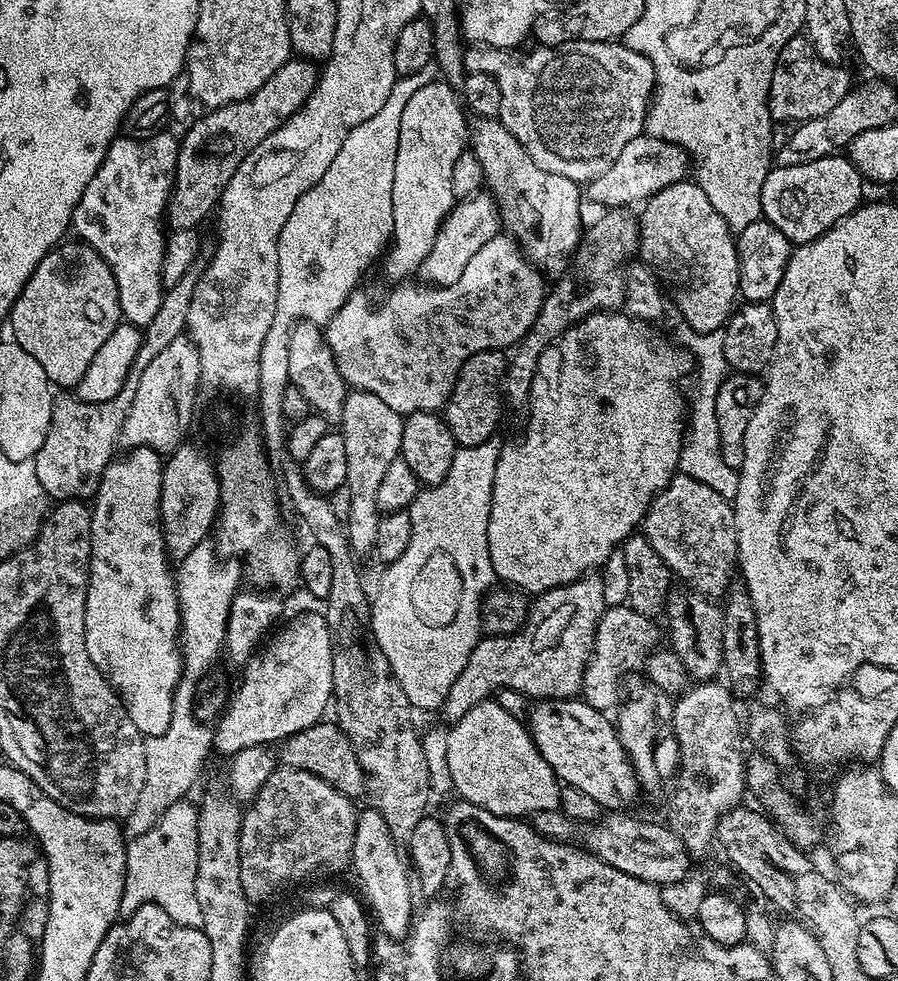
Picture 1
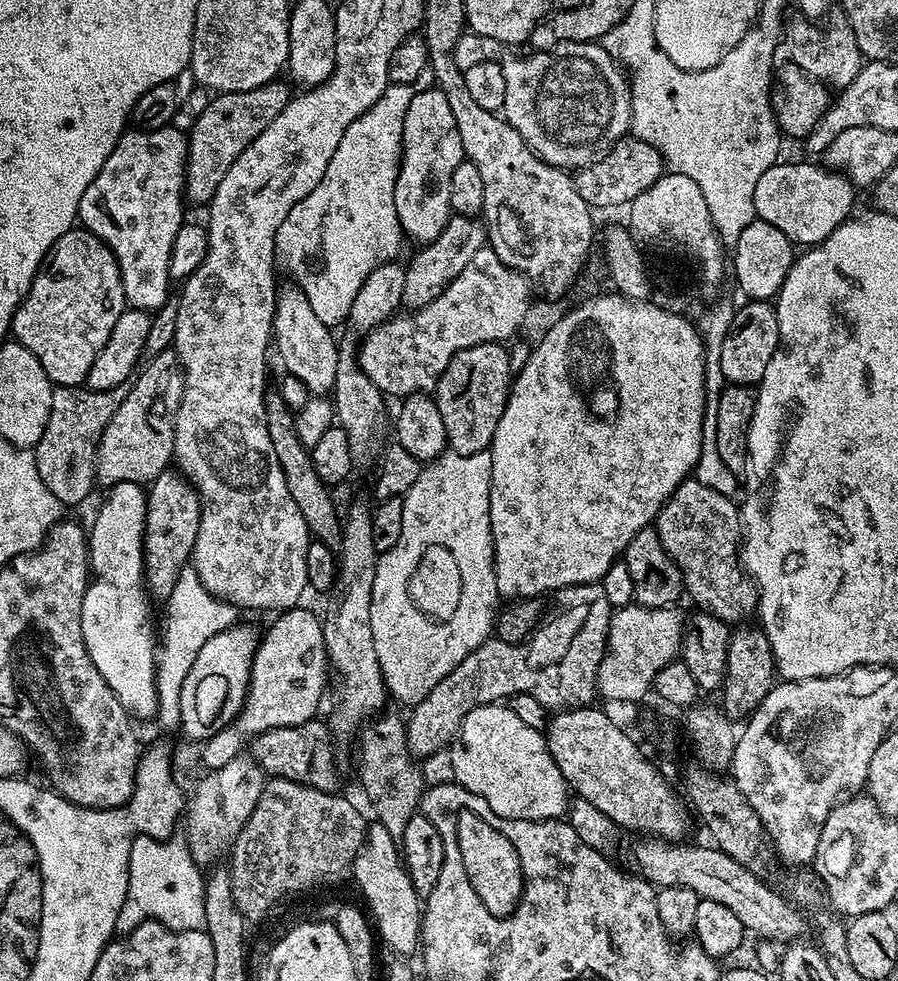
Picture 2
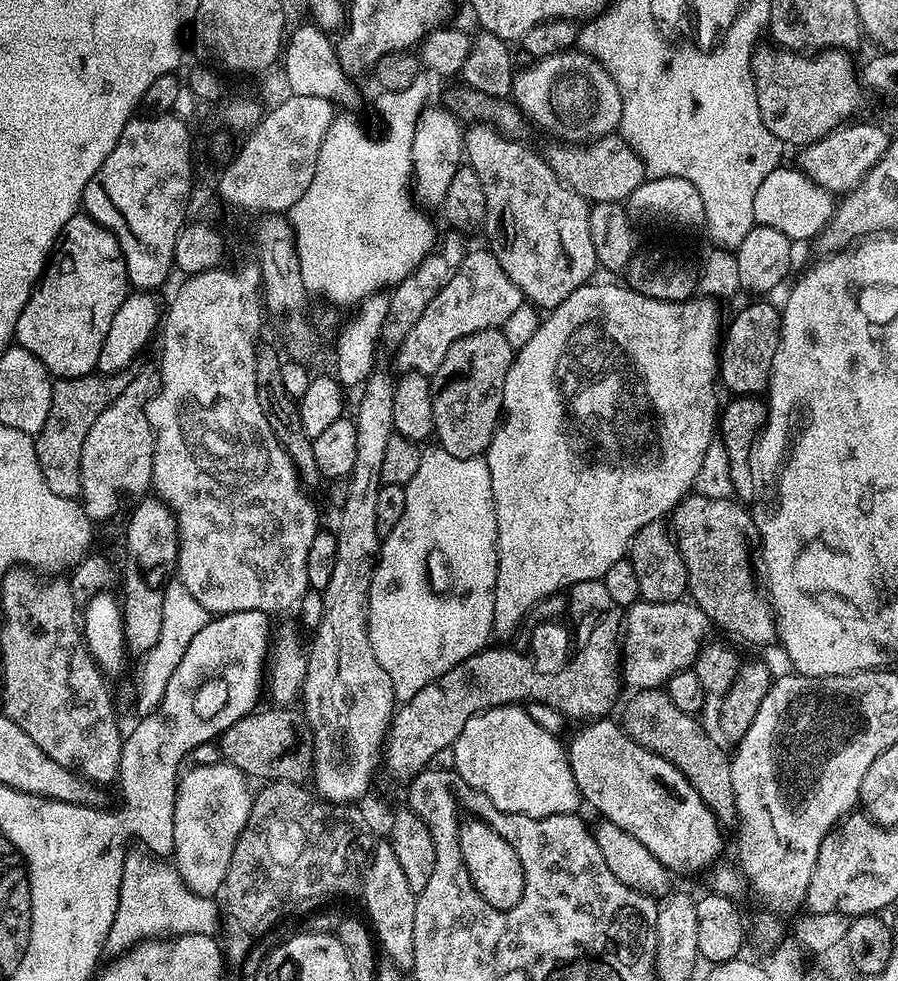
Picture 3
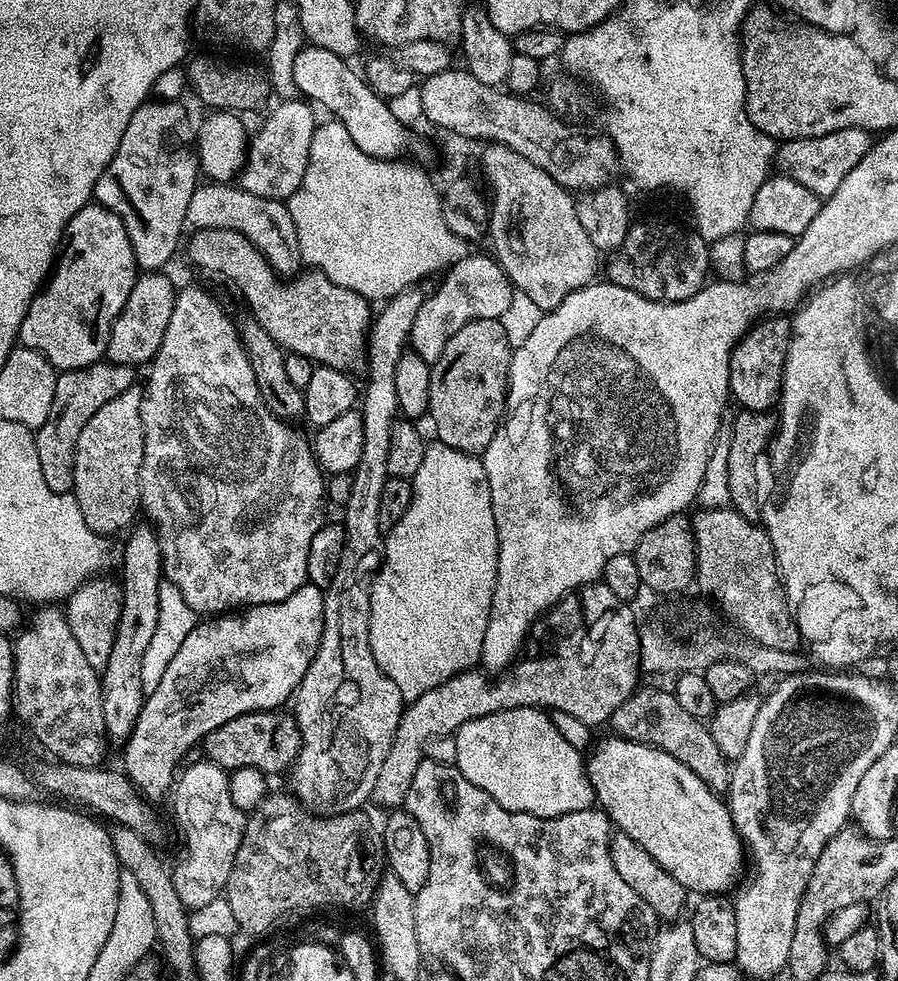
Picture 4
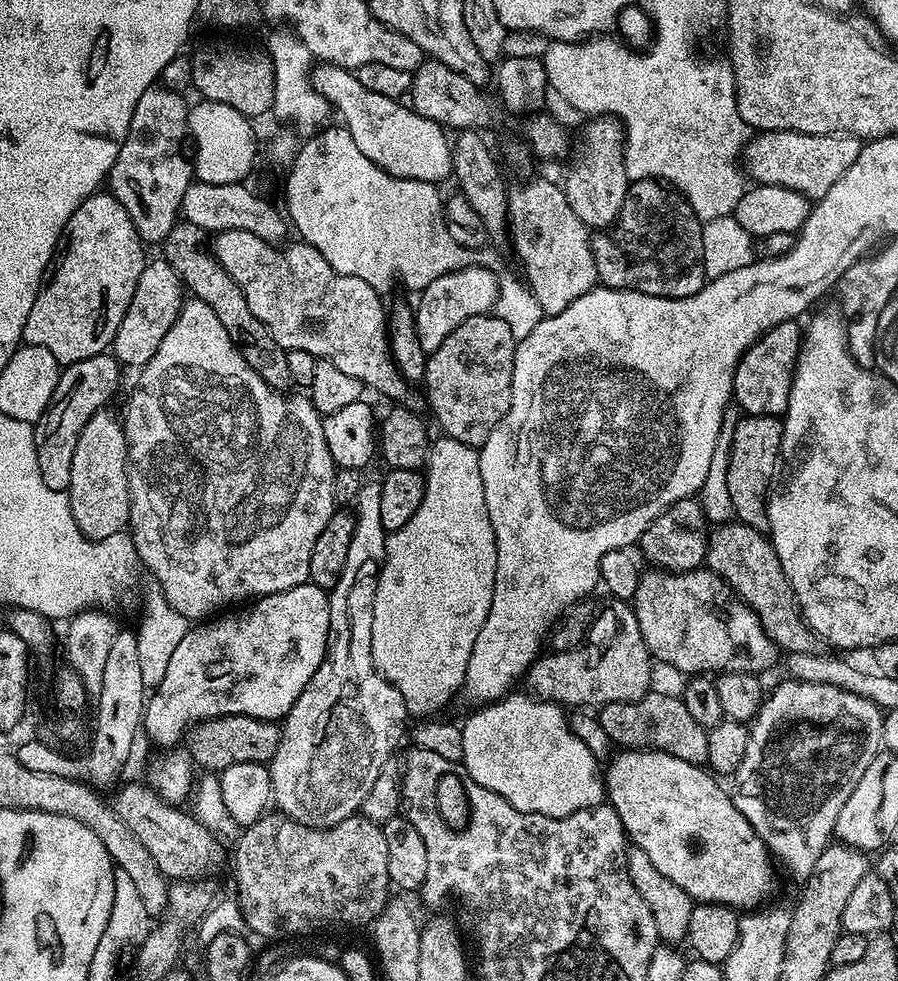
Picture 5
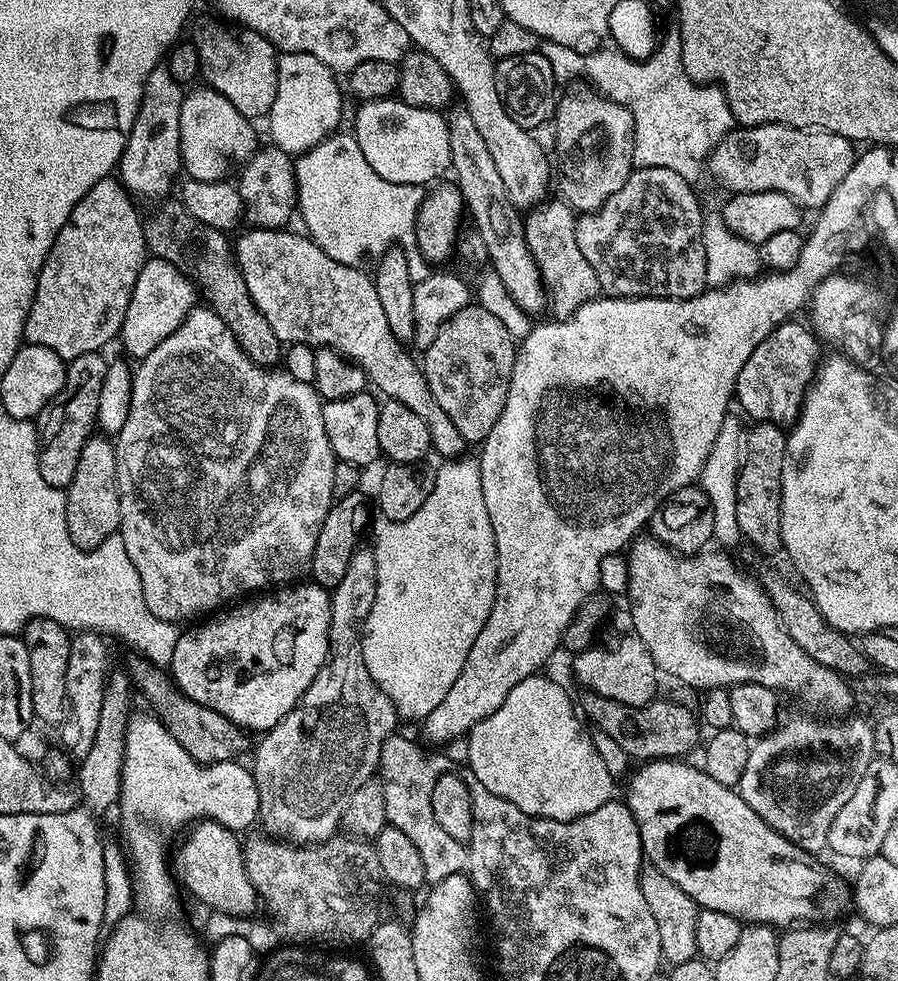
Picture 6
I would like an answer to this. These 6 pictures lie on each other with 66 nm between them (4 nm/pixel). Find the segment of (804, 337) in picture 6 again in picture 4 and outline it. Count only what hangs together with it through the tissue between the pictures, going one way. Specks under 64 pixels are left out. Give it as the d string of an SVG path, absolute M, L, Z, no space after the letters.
M769 314L756 321L748 329L730 354L731 399L740 403L741 409L750 412L767 412L777 407L780 399L780 384L784 380L784 359L788 349L790 324L787 319Z

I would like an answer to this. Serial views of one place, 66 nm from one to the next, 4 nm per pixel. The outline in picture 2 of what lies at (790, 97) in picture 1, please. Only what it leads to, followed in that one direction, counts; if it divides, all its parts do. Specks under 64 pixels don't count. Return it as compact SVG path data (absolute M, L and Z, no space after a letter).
M793 15L792 21L785 23L782 28L782 39L776 46L777 57L787 62L791 67L801 68L812 79L832 90L844 89L858 77L862 65L862 57L858 50L858 42L854 38L854 30L843 18L829 19L820 29L811 20L803 16Z

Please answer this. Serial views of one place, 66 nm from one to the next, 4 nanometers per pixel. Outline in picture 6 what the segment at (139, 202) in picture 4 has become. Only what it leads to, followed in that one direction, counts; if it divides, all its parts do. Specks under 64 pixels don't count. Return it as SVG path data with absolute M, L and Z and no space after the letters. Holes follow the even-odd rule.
M167 66L150 70L138 114L134 118L132 132L120 156L118 179L133 197L156 200L167 197L167 192L177 183L176 175L181 175L180 123L182 122L182 102L186 95L185 85L180 84L170 74ZM120 172L120 173L119 173ZM176 180L176 181L175 181ZM141 196L141 197L140 197Z

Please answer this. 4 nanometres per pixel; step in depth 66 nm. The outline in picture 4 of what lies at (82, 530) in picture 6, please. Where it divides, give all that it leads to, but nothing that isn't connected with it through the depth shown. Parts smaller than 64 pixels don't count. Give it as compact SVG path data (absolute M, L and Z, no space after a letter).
M139 387L122 390L106 406L98 406L94 418L78 434L71 493L76 497L78 510L82 510L82 518L86 518L86 526L99 536L112 538L115 532L131 529L137 519L136 511L139 513L142 508L140 467L144 457L144 431L140 425L140 403L143 397Z

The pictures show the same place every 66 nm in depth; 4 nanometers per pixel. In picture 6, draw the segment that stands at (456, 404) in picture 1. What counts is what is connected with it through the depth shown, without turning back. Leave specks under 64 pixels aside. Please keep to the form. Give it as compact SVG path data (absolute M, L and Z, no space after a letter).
M470 302L449 318L434 334L434 342L422 352L422 367L430 394L450 414L458 434L466 442L482 442L494 430L494 422L506 406L518 344L502 323L477 302Z

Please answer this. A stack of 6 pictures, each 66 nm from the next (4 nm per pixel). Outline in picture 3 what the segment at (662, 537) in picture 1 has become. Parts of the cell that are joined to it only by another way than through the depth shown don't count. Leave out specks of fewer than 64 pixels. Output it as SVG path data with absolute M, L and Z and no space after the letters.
M689 494L670 513L670 528L682 554L688 579L687 595L711 623L748 644L777 643L776 616L765 593L756 585L748 561L748 536L757 535L751 511L735 499Z

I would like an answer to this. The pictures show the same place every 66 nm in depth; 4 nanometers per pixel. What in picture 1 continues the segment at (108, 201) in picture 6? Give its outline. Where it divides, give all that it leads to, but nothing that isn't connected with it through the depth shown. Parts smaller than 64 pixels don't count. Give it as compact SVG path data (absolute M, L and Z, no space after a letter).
M61 242L44 255L42 262L34 270L34 274L26 282L20 297L14 302L10 325L11 339L26 354L34 354L46 370L46 378L60 390L72 390L78 382L82 382L82 374L86 374L86 366L90 366L90 358L98 354L102 342L110 338L110 334L122 323L120 303L118 302L118 286L114 282L114 274L110 266L90 245L83 242L68 244Z

